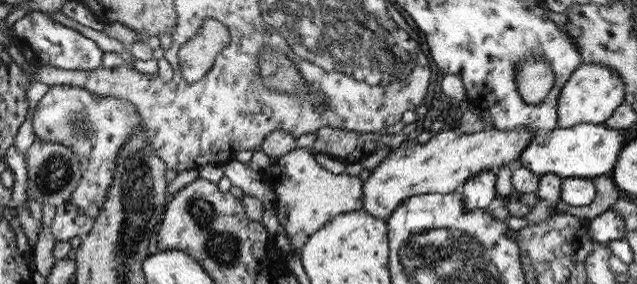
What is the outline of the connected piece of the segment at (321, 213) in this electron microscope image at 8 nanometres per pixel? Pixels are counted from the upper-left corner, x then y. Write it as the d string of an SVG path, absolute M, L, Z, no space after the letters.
M297 148L280 159L273 160L271 166L267 169L274 175L273 191L278 198L276 214L279 228L280 231L286 231L286 234L289 236L292 252L300 250L310 235L322 228L327 222L330 222L335 216L363 208L362 199L365 181L360 180L358 177L350 176L346 172L339 175L333 174L316 162L315 155L312 149Z

